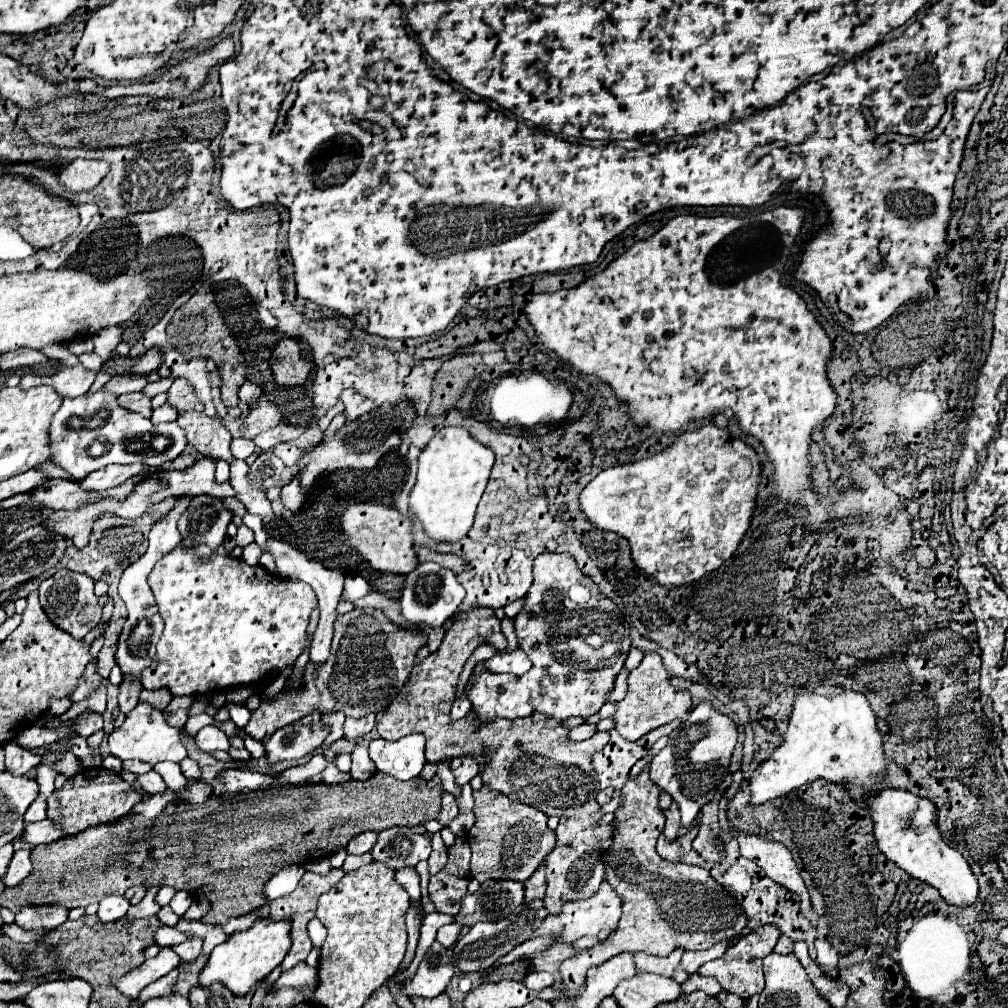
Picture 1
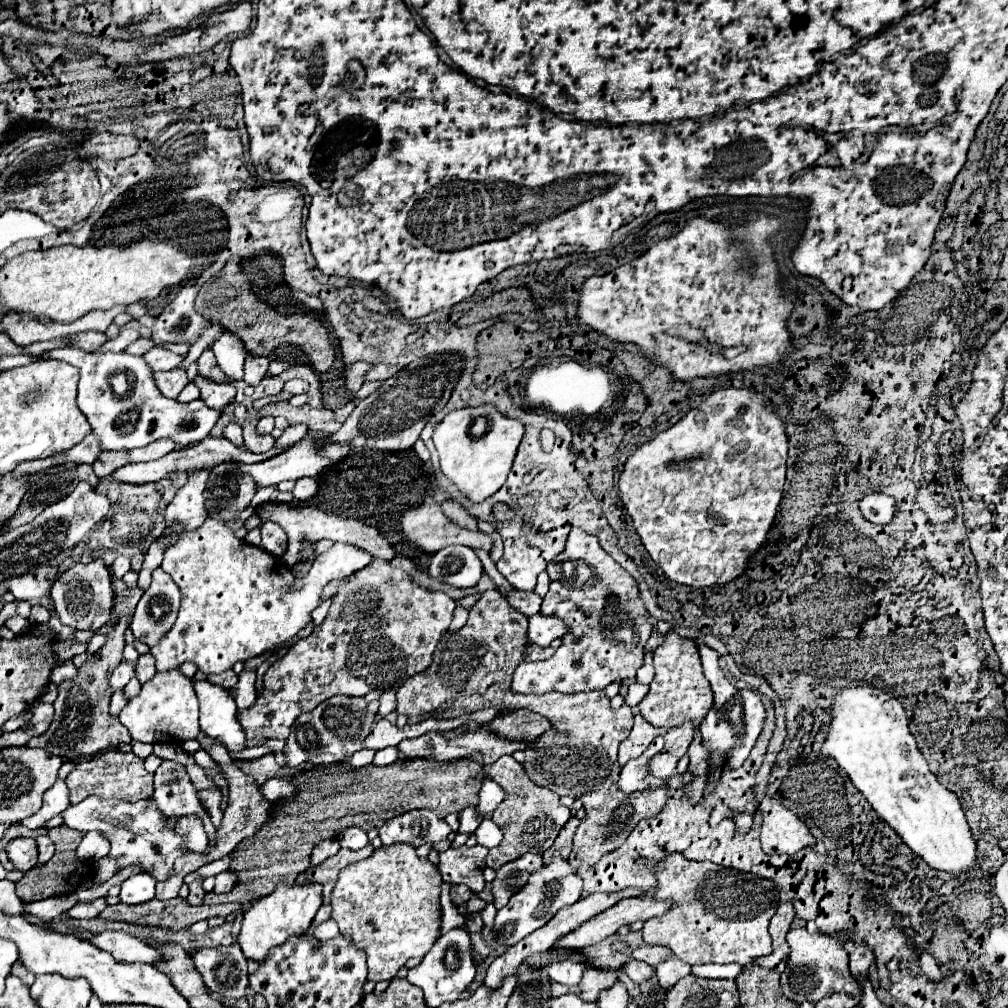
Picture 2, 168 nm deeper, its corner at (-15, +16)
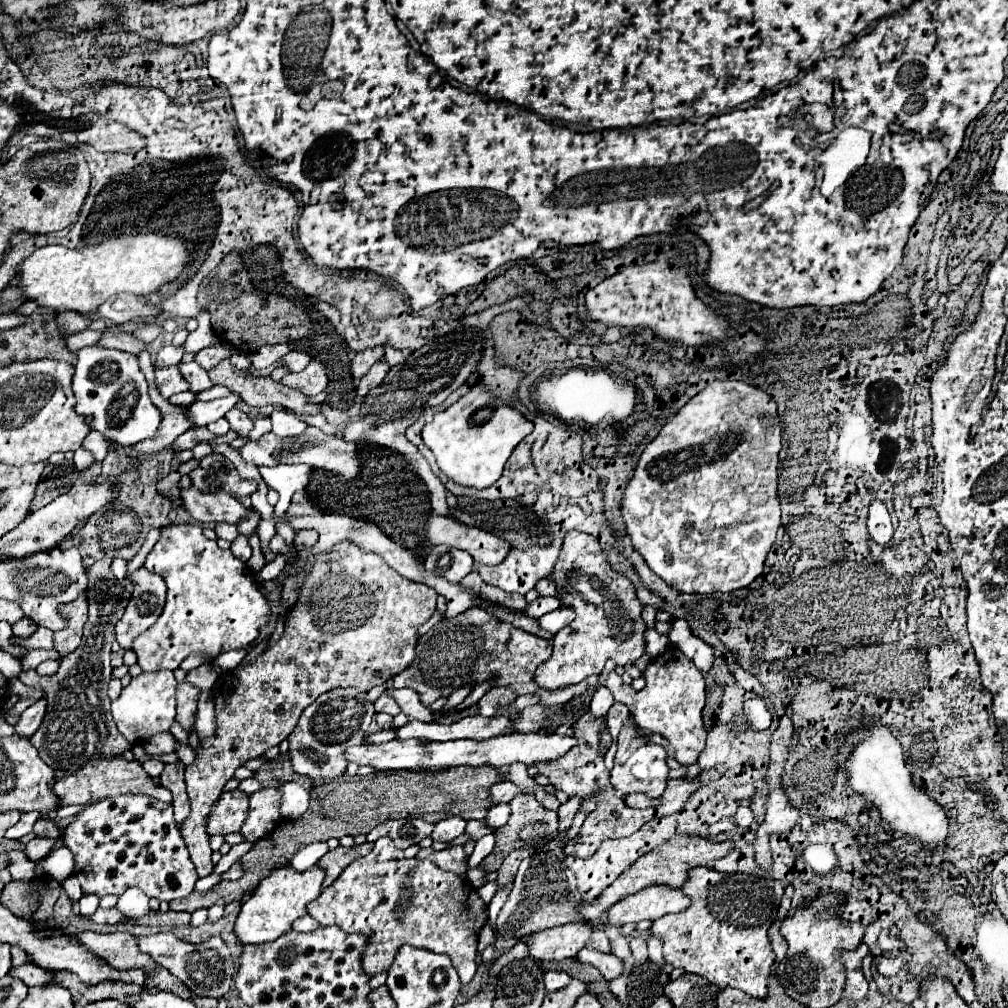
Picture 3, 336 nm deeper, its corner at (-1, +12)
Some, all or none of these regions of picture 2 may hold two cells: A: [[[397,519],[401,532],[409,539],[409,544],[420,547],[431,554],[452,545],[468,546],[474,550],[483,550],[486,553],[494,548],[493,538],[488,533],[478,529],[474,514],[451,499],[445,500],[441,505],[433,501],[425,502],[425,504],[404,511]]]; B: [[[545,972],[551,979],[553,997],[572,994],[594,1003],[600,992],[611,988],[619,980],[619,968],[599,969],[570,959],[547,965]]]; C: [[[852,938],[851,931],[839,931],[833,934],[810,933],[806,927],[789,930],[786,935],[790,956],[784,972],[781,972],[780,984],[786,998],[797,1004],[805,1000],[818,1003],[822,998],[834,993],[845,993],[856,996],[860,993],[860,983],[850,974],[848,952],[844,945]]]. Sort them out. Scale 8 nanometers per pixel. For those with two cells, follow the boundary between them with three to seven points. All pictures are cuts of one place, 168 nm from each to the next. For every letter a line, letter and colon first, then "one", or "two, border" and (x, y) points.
A: two, border (441, 505), (441, 509), (452, 521), (460, 526), (477, 529)
B: two, border (588, 965), (582, 973), (581, 980), (574, 985), (559, 982), (552, 984)
C: one

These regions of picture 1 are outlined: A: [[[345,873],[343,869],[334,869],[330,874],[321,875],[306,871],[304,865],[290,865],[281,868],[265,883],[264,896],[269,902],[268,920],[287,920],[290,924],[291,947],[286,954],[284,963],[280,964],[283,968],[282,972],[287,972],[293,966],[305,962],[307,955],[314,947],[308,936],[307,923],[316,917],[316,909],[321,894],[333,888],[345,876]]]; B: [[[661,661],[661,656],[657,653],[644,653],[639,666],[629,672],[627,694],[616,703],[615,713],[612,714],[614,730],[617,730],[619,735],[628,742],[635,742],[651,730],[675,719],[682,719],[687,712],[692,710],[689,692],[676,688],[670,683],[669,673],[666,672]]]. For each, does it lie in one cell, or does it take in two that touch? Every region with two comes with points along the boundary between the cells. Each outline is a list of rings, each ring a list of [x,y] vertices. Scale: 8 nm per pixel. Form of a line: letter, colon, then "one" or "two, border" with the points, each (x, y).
A: two, border (306, 871), (289, 893), (276, 897), (269, 903)
B: one

